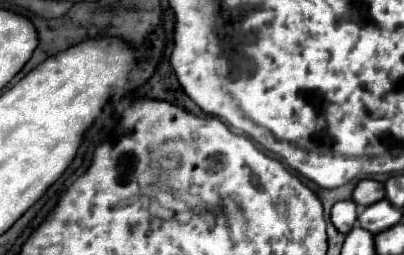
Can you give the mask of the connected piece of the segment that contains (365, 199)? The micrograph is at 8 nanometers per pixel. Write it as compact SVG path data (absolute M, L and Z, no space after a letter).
M362 179L362 181L356 185L356 189L354 189L354 193L352 193L352 199L354 199L358 205L368 207L368 205L384 199L384 185L382 185L380 181L374 181L374 179Z

